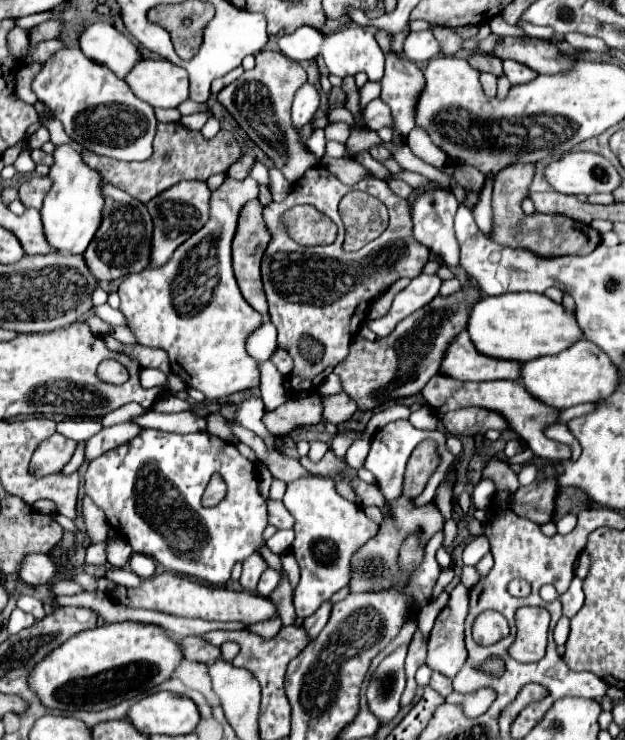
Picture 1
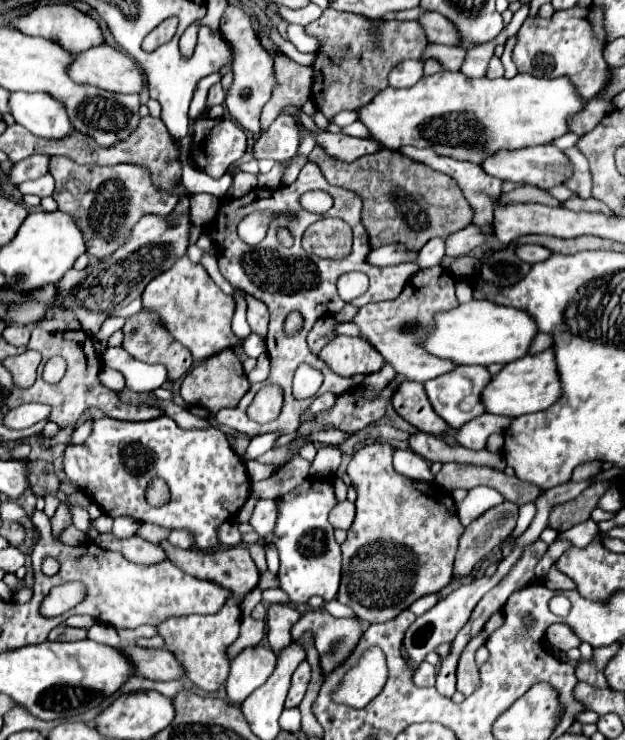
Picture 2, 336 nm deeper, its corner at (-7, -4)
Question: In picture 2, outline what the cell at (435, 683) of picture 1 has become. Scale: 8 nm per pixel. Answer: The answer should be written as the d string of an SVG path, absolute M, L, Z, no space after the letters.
M480 630L476 634L476 638L472 638L466 648L462 650L460 658L458 658L458 670L456 670L456 690L462 692L464 696L470 696L476 686L480 684L480 678L478 678L478 666L474 662L474 652L478 646L482 646L486 642L488 634L484 634L484 630Z

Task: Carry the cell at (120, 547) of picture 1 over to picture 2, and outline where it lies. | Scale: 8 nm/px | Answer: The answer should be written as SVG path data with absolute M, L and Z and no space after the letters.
M116 518L116 520L114 520L112 534L114 534L118 540L124 540L124 538L134 536L134 532L138 530L138 526L140 526L140 522L132 522L132 518Z

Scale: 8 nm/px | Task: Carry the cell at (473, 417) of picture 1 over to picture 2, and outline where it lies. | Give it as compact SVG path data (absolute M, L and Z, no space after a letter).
M404 380L396 394L392 396L392 404L396 412L416 426L420 432L428 432L434 436L442 436L450 426L432 410L432 404L424 392L424 386L418 382Z

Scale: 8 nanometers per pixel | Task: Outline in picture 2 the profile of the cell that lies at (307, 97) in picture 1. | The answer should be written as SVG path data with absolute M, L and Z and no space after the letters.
M280 114L272 126L262 132L256 142L256 158L268 160L290 160L296 156L300 146L300 126L298 120L290 114Z

